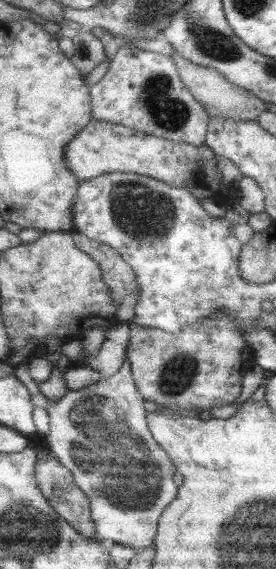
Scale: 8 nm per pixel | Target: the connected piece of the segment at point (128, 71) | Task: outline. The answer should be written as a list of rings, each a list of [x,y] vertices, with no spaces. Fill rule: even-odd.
[[[123,46],[111,60],[103,78],[91,86],[90,94],[91,114],[95,120],[128,126],[173,142],[188,142],[193,146],[205,143],[206,110],[184,86],[169,56]]]

